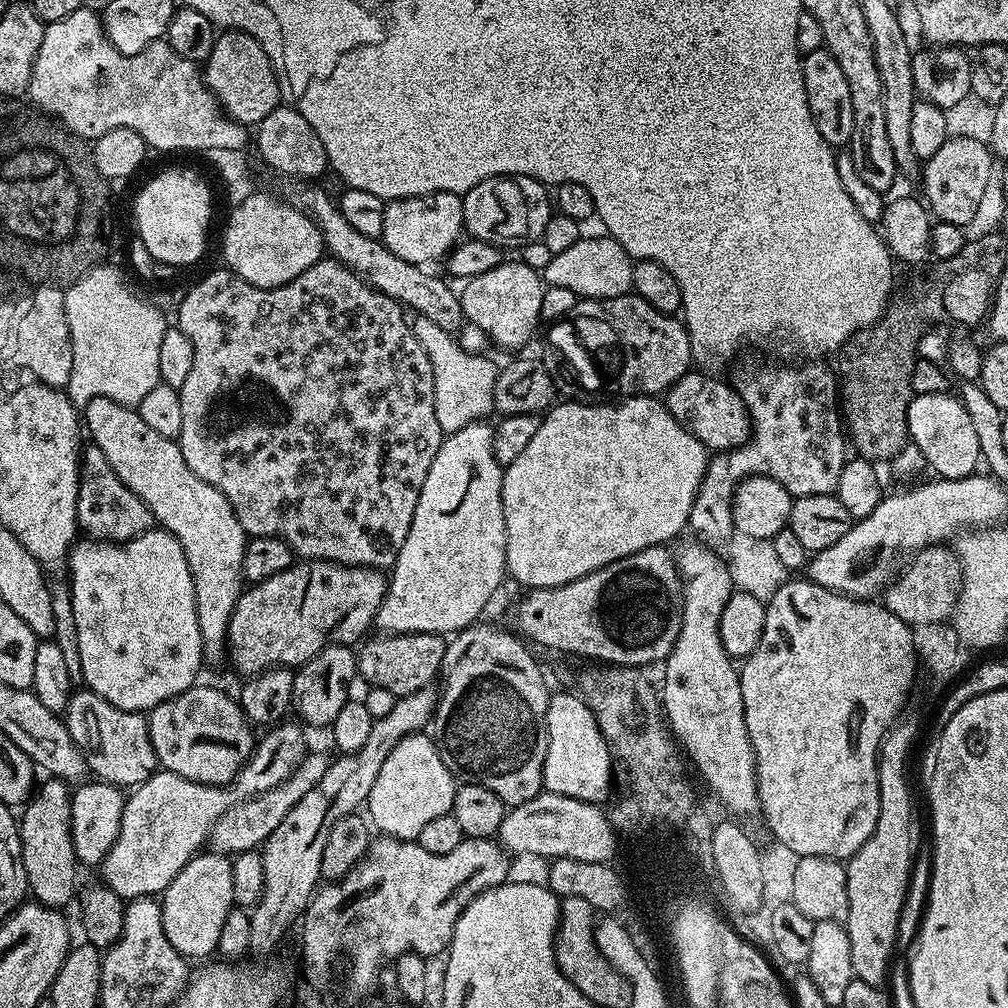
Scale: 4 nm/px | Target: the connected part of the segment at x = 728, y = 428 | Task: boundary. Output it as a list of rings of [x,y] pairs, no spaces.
[[[689,370],[668,389],[666,403],[676,421],[690,430],[690,434],[694,434],[694,438],[698,438],[705,448],[713,453],[728,452],[731,448],[742,446],[751,437],[752,419],[735,387],[731,383],[723,384],[712,376],[715,375]]]

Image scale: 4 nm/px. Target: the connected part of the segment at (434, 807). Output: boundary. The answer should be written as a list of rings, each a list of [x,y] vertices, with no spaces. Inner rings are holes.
[[[416,732],[402,738],[390,750],[386,762],[382,762],[382,770],[378,770],[378,778],[374,778],[374,787],[368,795],[366,809],[371,827],[385,836],[416,841],[431,820],[451,812],[457,787],[457,777],[442,762],[431,735]]]

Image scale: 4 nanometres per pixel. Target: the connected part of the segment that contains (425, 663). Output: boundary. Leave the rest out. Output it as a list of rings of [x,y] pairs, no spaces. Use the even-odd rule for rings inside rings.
[[[401,632],[377,637],[358,652],[358,676],[361,681],[365,680],[365,685],[390,690],[390,694],[399,698],[429,687],[432,679],[441,675],[446,643],[443,635],[435,632]]]

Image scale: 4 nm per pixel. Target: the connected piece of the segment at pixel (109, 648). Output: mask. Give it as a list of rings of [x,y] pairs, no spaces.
[[[156,526],[147,532],[141,533],[140,536],[135,536],[123,542],[80,538],[72,545],[72,550],[68,553],[66,568],[67,571],[72,571],[70,585],[74,619],[78,632],[78,651],[81,654],[82,674],[84,675],[87,691],[106,698],[106,702],[110,702],[127,712],[147,713],[149,710],[158,707],[162,702],[182,694],[187,688],[193,687],[197,683],[196,675],[200,672],[200,664],[203,665],[205,663],[204,639],[202,638],[202,630],[198,626],[194,578],[190,574],[190,566],[186,562],[186,554],[182,550],[178,538],[174,538],[174,534],[170,534],[164,531],[163,528]]]

